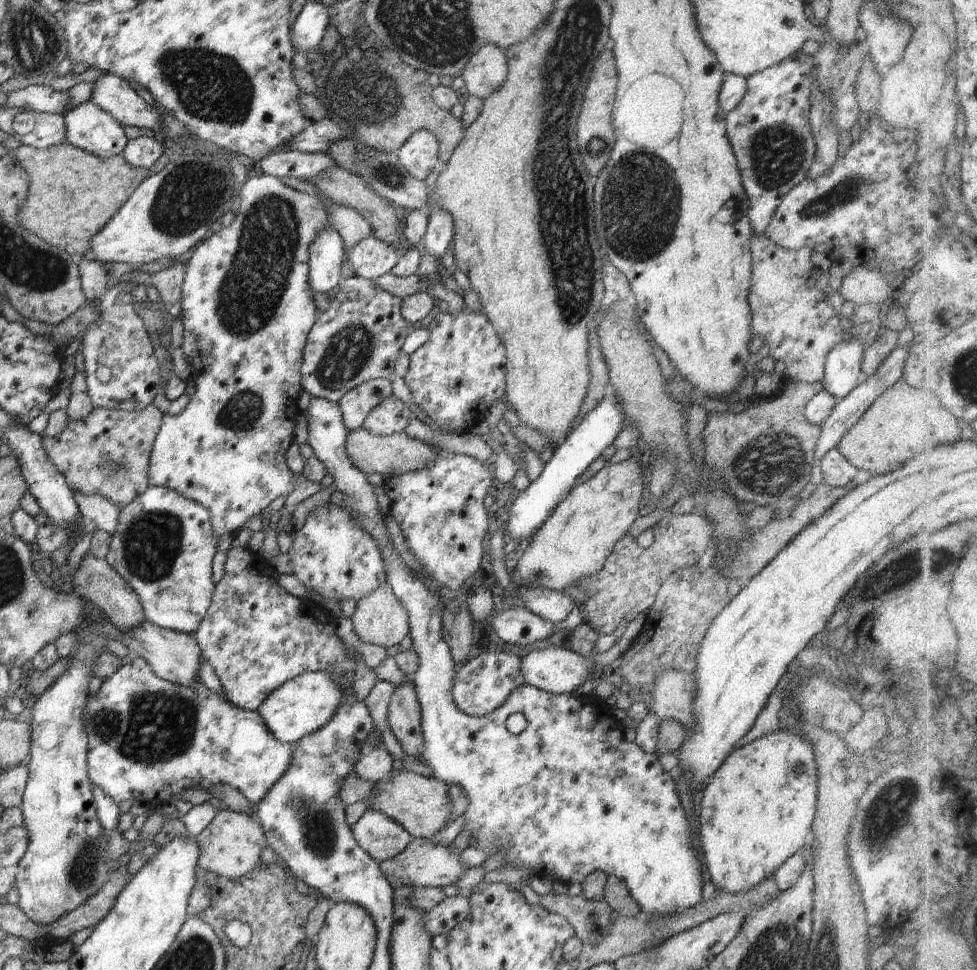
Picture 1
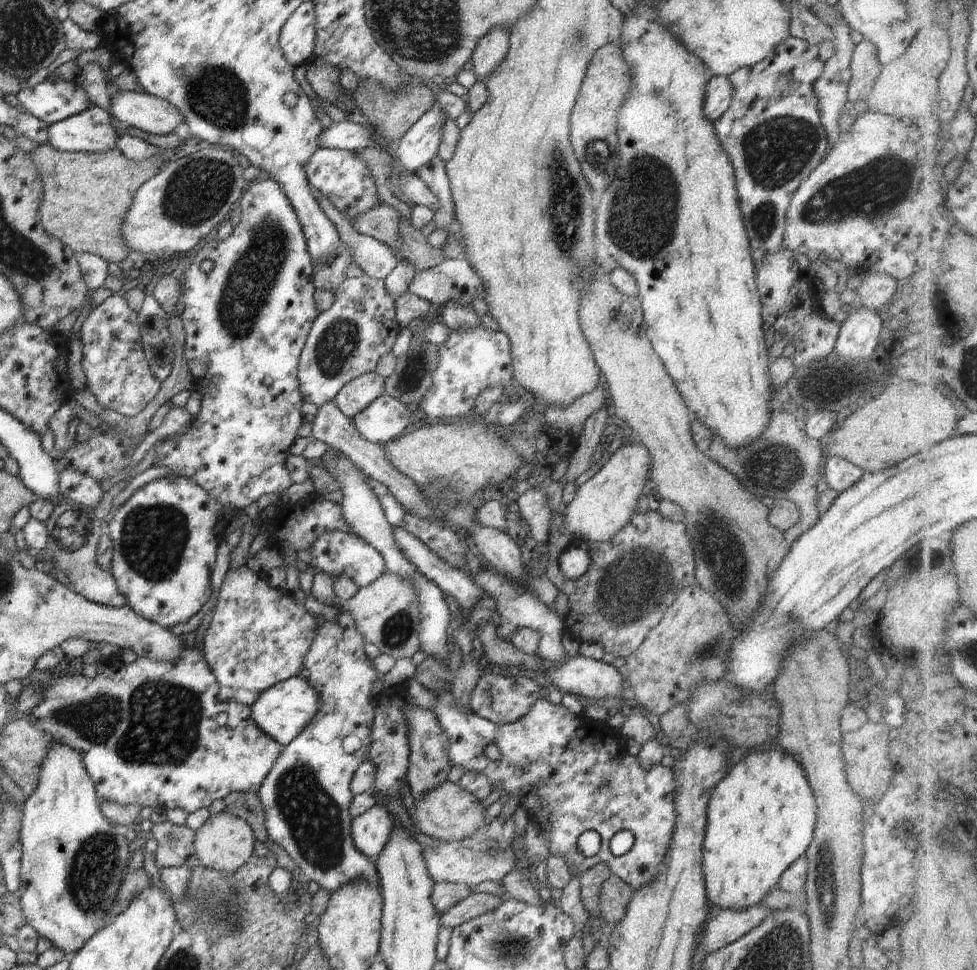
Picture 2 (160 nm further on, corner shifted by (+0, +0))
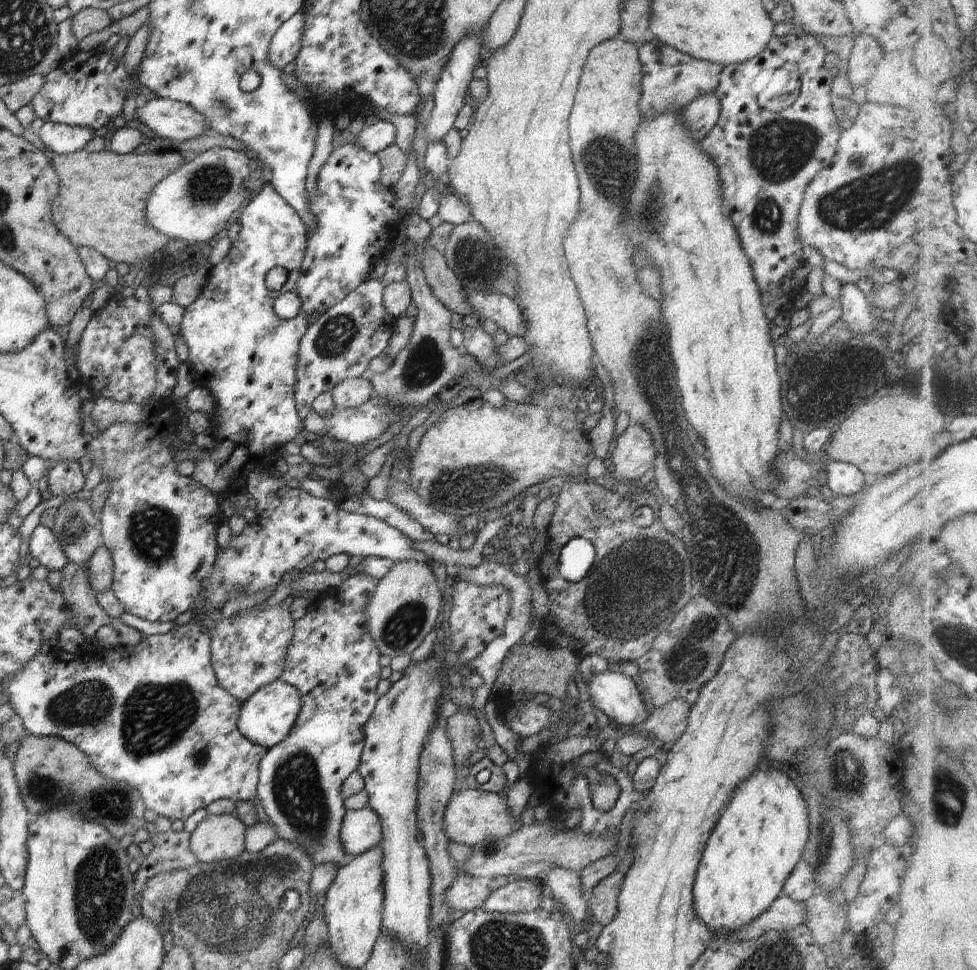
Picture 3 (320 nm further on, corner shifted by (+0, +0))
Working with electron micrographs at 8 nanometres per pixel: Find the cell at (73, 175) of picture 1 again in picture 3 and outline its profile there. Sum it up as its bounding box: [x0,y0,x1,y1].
[51,148,184,265]

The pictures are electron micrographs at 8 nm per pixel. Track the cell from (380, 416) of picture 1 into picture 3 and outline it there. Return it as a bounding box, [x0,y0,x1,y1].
[303,400,400,446]

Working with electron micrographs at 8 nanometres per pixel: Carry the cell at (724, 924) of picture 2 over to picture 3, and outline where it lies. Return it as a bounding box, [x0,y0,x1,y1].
[730,892,807,940]

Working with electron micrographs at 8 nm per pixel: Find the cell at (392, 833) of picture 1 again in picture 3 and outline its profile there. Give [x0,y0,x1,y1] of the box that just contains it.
[340,809,382,858]

